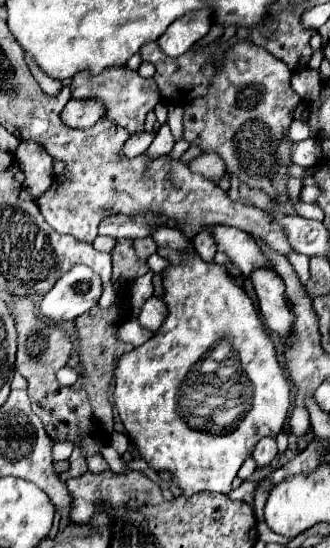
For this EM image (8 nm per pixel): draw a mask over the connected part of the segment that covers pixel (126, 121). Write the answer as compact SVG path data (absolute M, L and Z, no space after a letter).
M126 66L112 68L98 76L92 72L80 72L72 78L70 90L74 100L100 100L106 108L104 118L112 120L116 126L122 126L130 136L144 132L146 114L152 112L160 102L160 90L154 78L142 78L138 72L132 72Z

